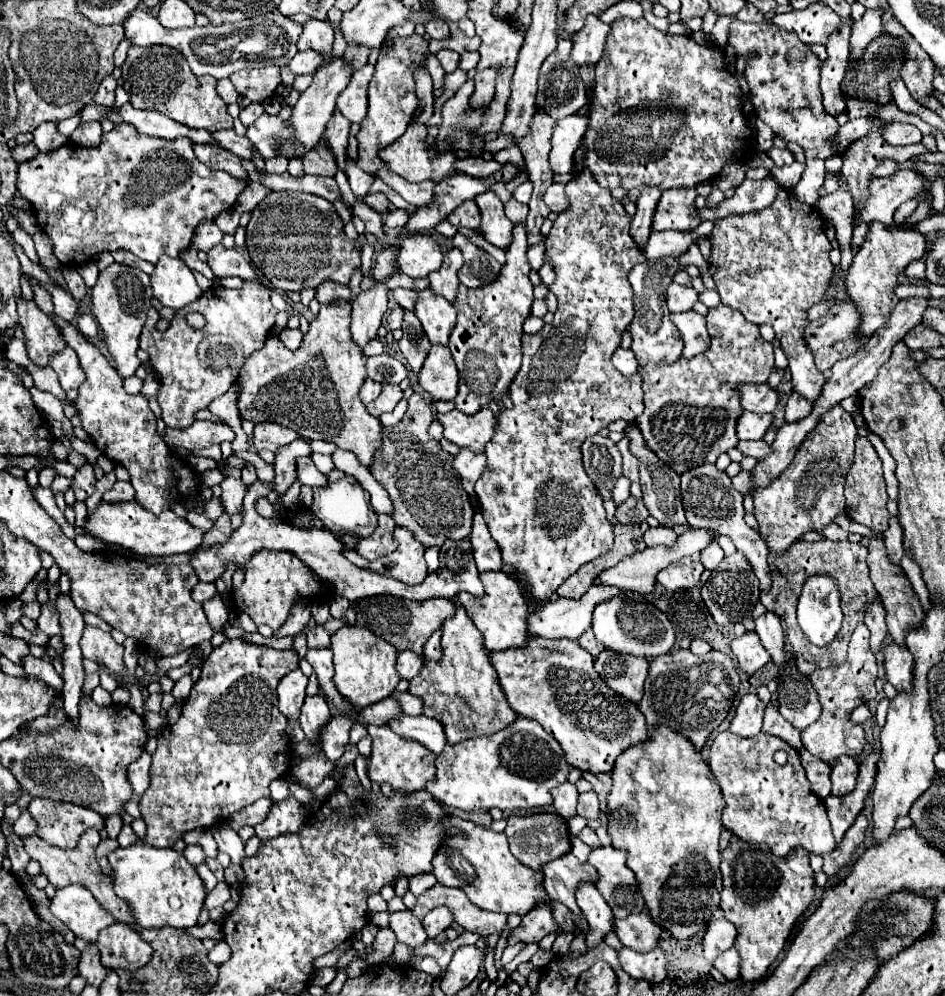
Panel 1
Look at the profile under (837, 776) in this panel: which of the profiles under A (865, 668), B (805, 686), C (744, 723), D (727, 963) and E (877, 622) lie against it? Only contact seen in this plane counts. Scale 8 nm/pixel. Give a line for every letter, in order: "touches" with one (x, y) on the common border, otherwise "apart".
A: touches (840, 756)
B: apart
C: apart
D: apart
E: apart

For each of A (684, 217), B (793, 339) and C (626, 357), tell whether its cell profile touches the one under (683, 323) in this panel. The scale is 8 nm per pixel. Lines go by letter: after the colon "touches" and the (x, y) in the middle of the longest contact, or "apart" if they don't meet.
A: apart
B: apart
C: apart

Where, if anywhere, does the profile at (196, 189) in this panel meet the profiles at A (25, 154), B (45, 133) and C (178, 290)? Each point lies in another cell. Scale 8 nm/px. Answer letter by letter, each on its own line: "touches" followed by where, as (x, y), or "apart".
A: touches (29, 159)
B: touches (54, 150)
C: touches (166, 255)

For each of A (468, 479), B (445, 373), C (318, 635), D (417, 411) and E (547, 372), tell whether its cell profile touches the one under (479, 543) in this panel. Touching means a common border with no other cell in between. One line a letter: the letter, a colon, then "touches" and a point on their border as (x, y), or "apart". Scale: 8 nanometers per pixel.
A: apart
B: apart
C: apart
D: touches (471, 525)
E: touches (492, 538)

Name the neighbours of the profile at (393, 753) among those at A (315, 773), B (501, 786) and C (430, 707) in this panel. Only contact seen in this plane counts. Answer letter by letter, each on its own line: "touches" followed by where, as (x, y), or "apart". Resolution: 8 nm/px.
A: apart
B: touches (435, 773)
C: apart

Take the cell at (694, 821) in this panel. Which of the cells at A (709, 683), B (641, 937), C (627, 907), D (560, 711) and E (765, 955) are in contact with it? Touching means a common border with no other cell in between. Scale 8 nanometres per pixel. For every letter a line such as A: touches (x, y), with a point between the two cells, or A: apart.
A: touches (678, 733)
B: touches (655, 922)
C: touches (633, 876)
D: touches (628, 748)
E: touches (721, 879)

